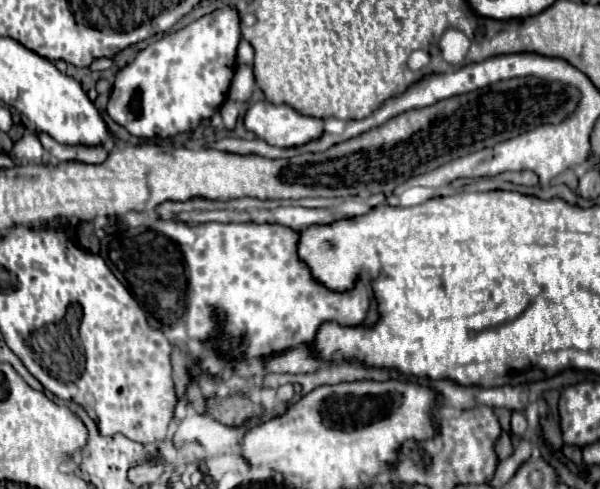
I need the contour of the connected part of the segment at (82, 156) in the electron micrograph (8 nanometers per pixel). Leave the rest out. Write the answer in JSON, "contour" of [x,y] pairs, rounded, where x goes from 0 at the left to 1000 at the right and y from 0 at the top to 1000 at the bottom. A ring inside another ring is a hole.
{"contour":[[[57,264],[53,272],[67,284],[73,309],[80,309],[100,333],[107,333],[107,329],[173,333],[177,317],[180,317],[180,309],[170,297],[157,297],[157,301],[147,301],[147,297],[103,297],[103,292],[97,292],[90,284],[77,284],[77,272],[70,272],[70,268],[60,268]]]}

